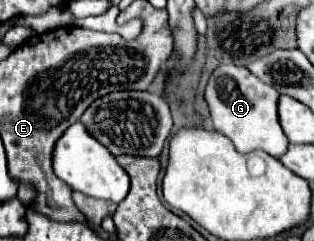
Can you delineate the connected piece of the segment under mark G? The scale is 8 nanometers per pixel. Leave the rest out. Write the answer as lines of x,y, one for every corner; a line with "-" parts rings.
221,64
209,78
205,100
211,110
213,128
227,136
237,152
249,154
255,150
263,150
275,158
281,158
287,152
289,140
281,128
277,114
279,92
271,84
257,80
257,76
247,68

